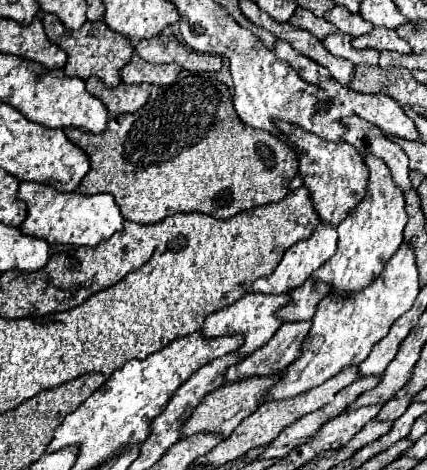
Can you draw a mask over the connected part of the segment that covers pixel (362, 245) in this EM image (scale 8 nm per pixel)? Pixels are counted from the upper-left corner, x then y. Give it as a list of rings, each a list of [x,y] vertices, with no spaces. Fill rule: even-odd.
[[[373,154],[363,156],[365,166],[369,170],[367,194],[363,202],[359,202],[347,218],[343,218],[337,226],[339,230],[339,244],[333,258],[329,258],[313,276],[317,280],[325,280],[337,290],[341,296],[363,290],[377,278],[385,266],[385,262],[397,252],[403,242],[403,228],[407,224],[405,200],[399,186],[393,182],[389,168],[383,160]]]

